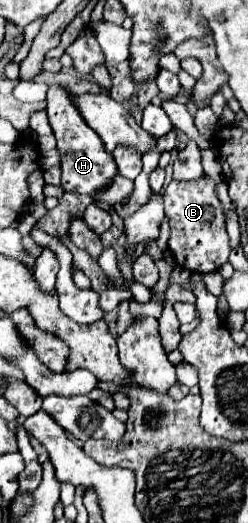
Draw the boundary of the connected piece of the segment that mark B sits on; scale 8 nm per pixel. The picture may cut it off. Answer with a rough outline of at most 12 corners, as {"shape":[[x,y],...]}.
{"shape":[[213,180],[163,192],[169,250],[189,272],[215,272],[229,240]]}

